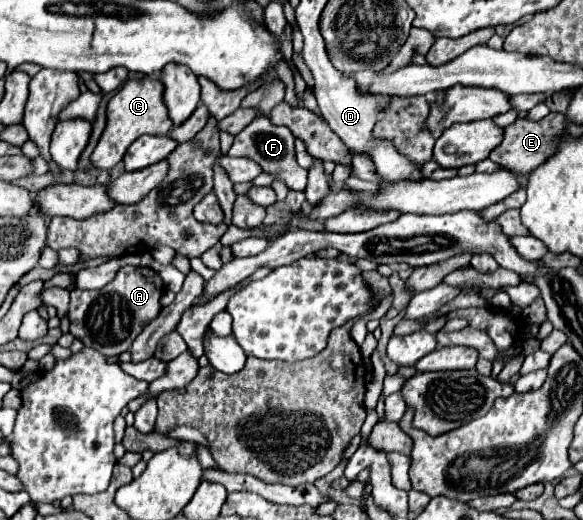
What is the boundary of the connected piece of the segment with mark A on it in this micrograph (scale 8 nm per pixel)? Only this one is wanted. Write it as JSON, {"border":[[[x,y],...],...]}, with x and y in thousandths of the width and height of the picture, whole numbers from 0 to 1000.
{"border":[[[213,512],[202,519],[199,535],[172,558],[123,558],[117,596],[120,638],[137,650],[144,665],[185,688],[199,688],[216,677],[247,627],[274,604],[281,552],[276,533],[261,515]]]}

